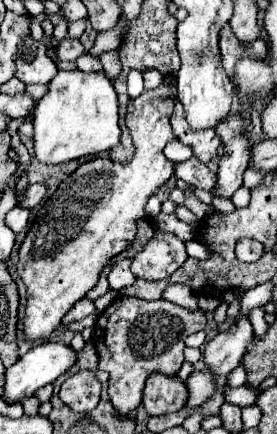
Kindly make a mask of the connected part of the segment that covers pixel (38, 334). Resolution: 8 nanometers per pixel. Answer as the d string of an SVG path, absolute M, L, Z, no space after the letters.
M176 82L174 84L160 84L160 88L152 92L144 92L140 98L130 100L126 126L130 130L132 142L134 142L134 156L126 164L112 162L110 158L94 158L86 164L82 164L76 172L72 172L58 188L56 192L40 206L34 222L30 224L26 238L22 240L18 252L18 274L28 286L28 304L26 304L26 338L38 340L48 334L52 334L64 314L86 296L86 292L96 286L102 268L124 248L128 248L134 242L136 236L136 222L144 216L146 200L158 192L160 186L168 182L168 178L174 174L174 162L170 162L164 156L164 146L172 142L176 136L170 126L170 114L176 100Z

